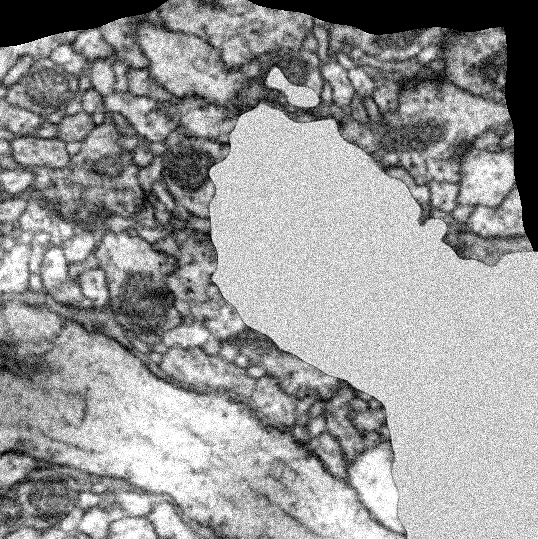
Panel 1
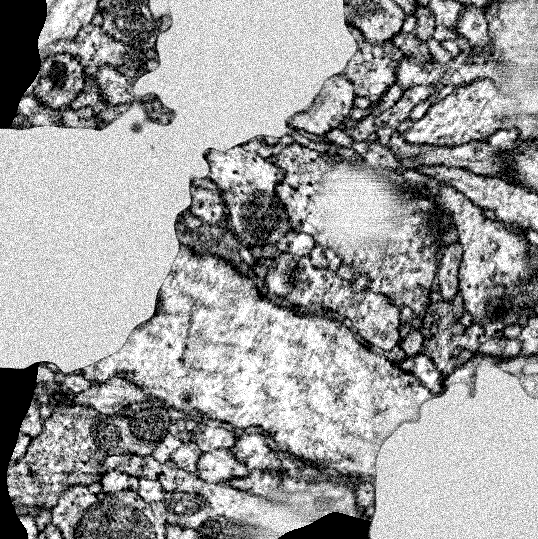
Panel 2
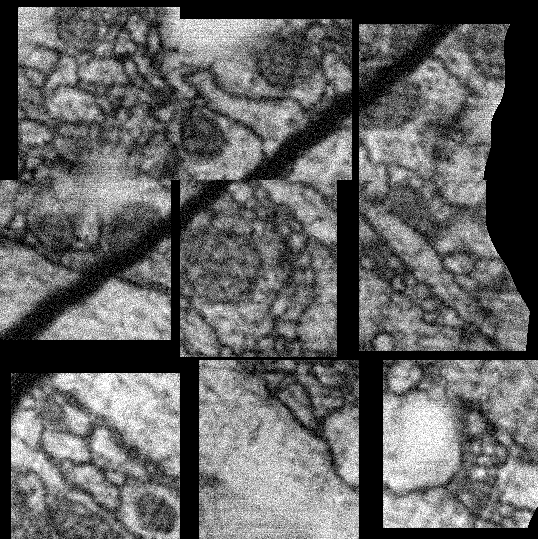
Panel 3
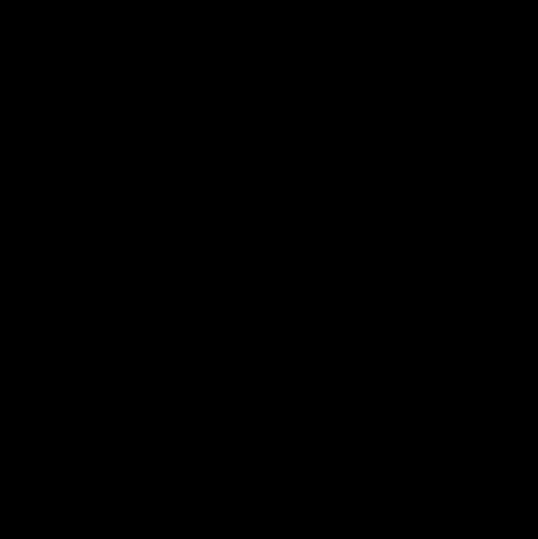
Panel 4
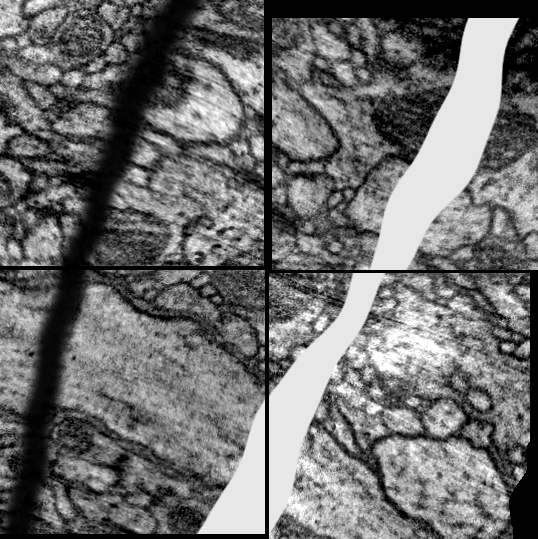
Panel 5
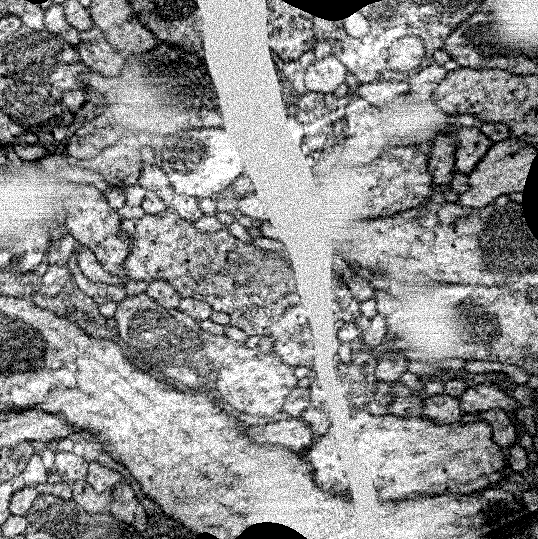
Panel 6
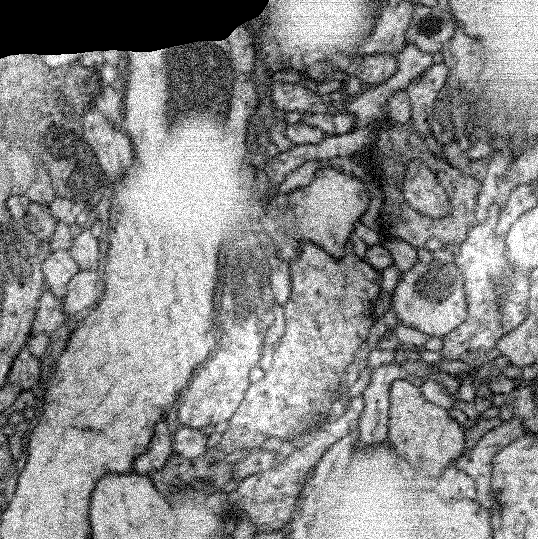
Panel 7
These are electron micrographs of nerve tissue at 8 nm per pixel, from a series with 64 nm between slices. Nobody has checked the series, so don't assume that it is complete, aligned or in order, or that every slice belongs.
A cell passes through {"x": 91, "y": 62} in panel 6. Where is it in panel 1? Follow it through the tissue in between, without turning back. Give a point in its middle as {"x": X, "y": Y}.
{"x": 140, "y": 83}

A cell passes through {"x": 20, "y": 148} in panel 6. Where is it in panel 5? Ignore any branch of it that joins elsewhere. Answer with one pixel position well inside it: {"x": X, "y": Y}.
{"x": 26, "y": 146}

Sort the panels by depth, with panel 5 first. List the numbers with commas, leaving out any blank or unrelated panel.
5, 3, 1, 2, 7, 6

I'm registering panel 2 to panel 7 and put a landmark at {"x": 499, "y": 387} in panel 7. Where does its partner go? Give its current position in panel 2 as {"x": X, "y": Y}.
{"x": 428, "y": 43}

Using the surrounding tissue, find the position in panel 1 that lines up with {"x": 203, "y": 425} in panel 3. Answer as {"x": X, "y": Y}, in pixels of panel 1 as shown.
{"x": 245, "y": 492}

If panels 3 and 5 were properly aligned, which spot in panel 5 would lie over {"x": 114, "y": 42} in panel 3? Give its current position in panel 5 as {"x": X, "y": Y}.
{"x": 126, "y": 46}

